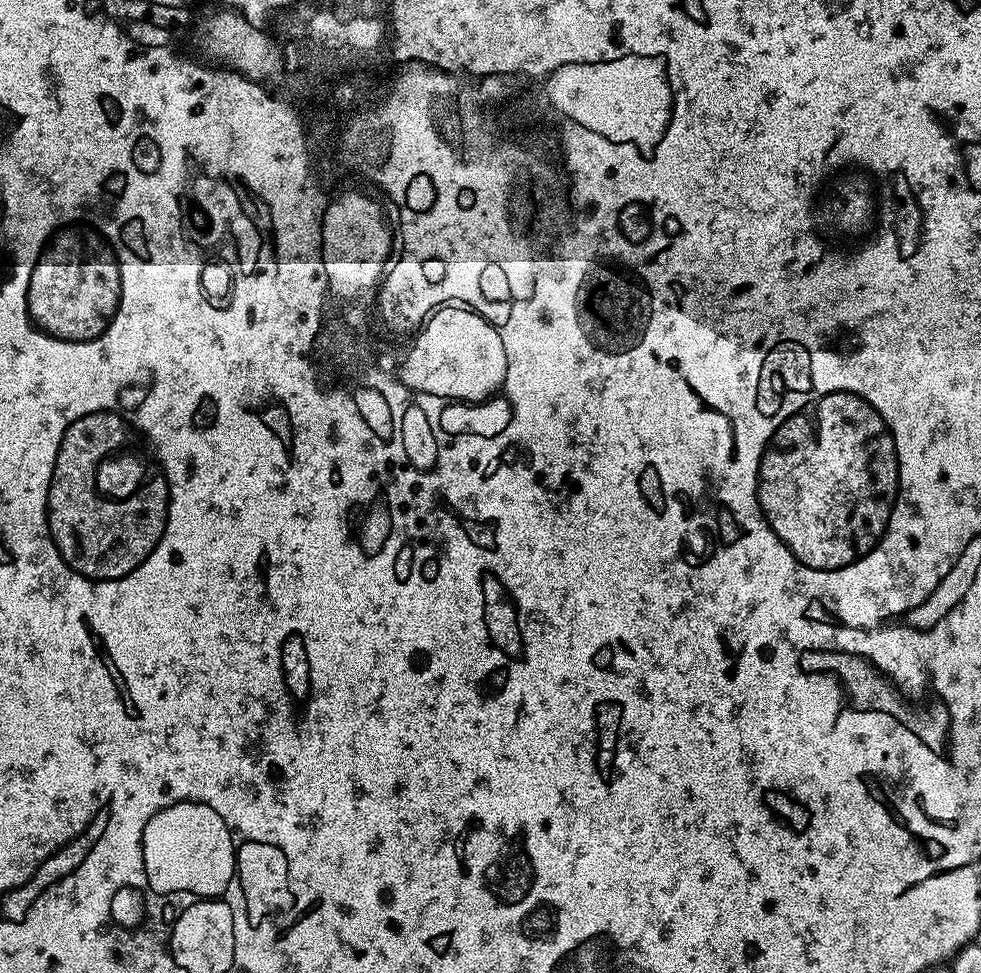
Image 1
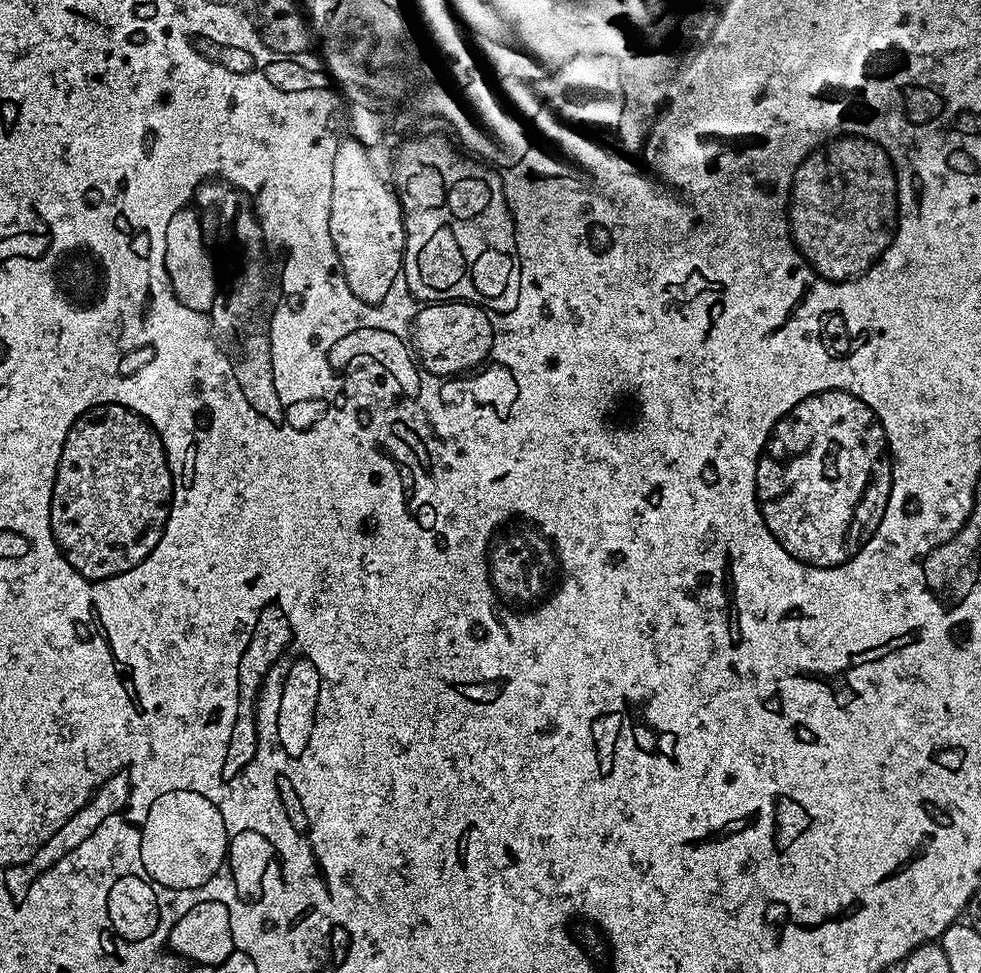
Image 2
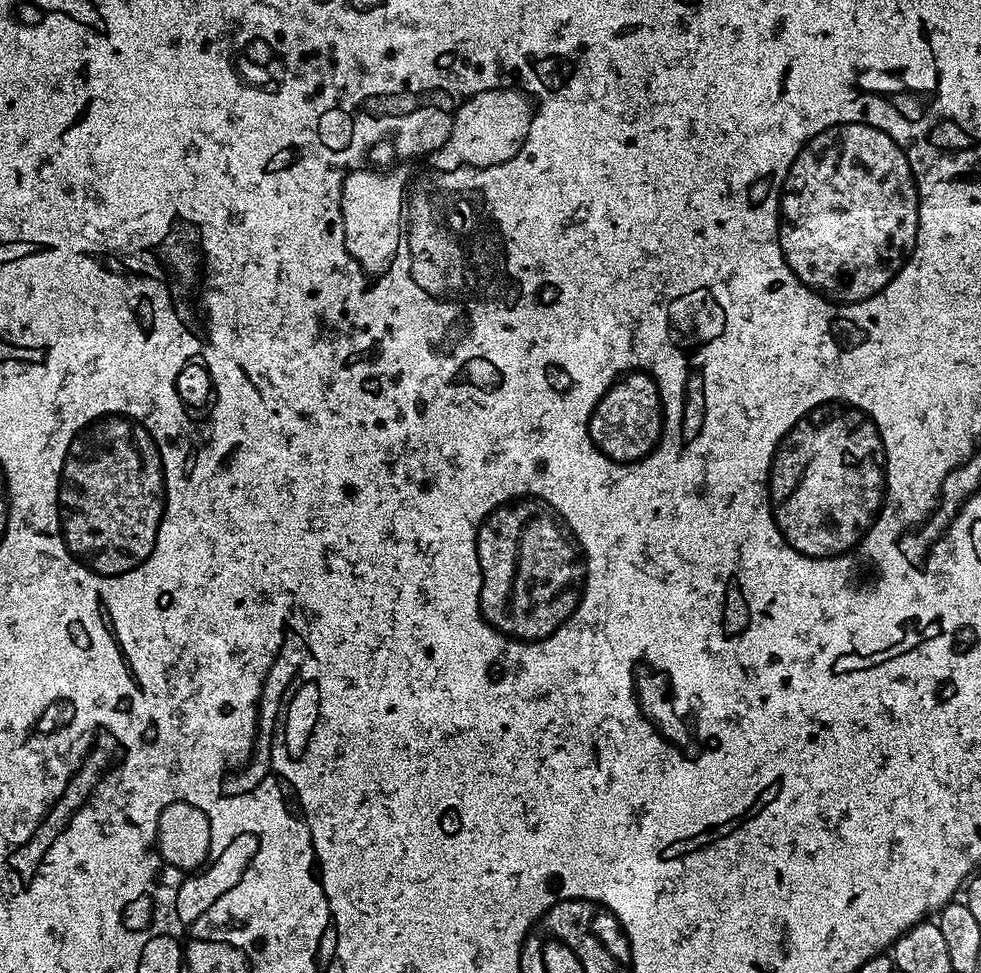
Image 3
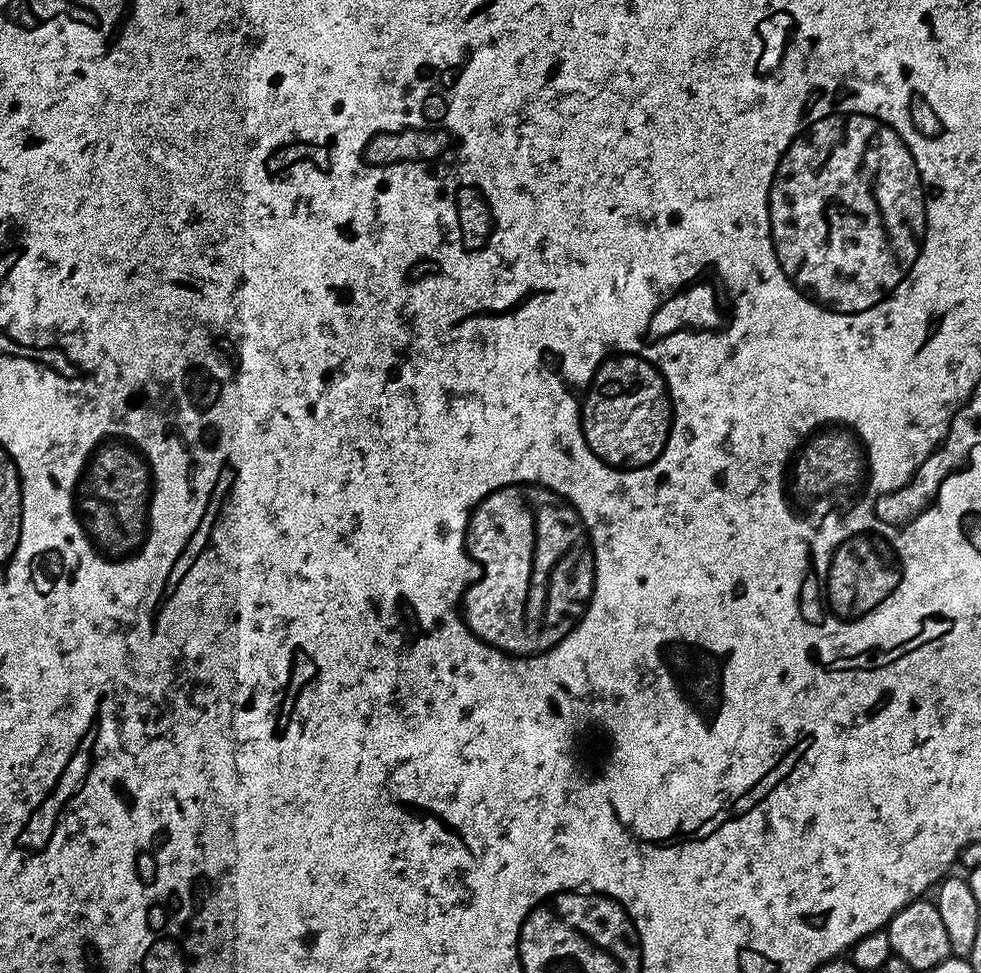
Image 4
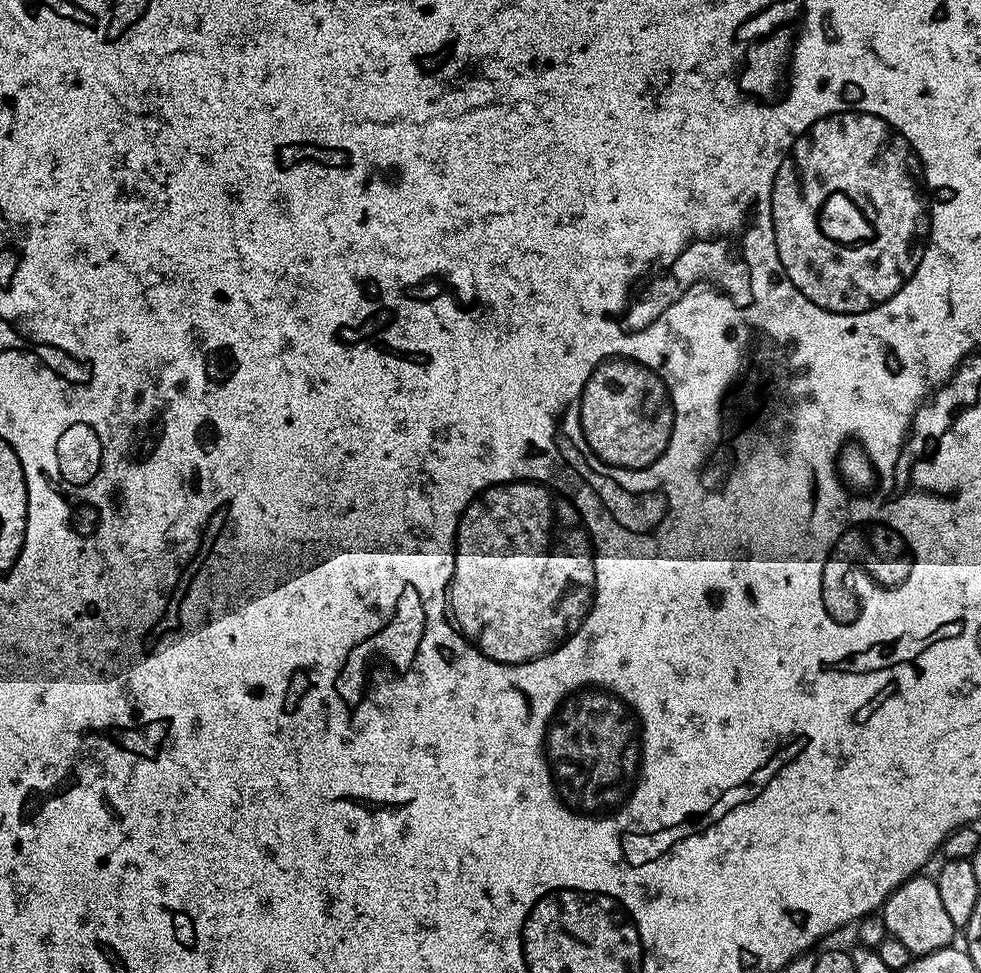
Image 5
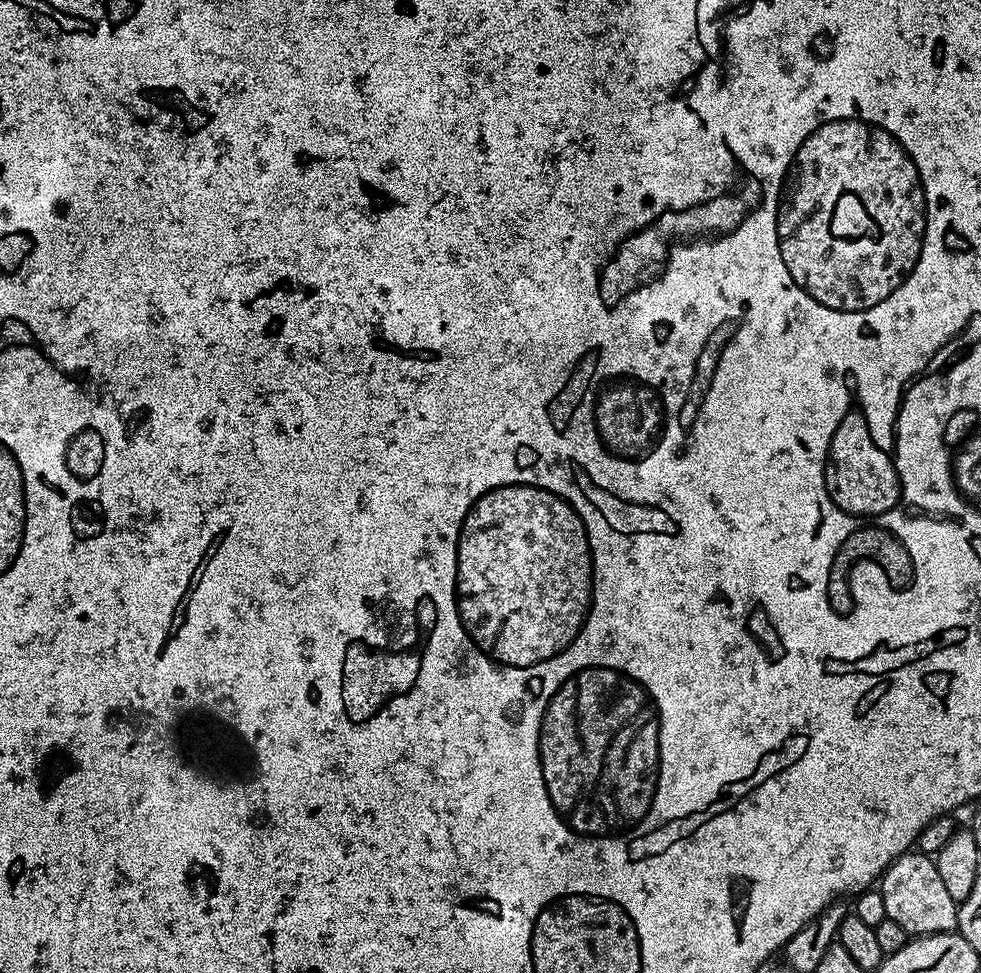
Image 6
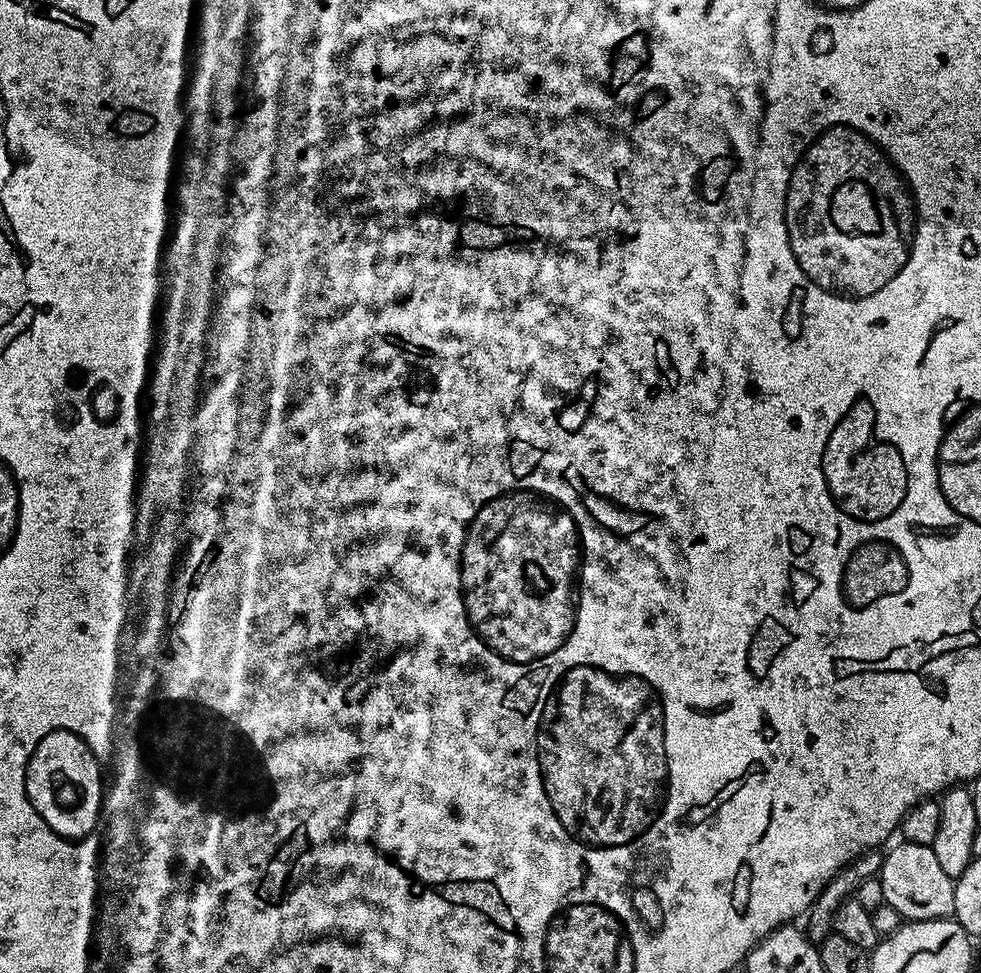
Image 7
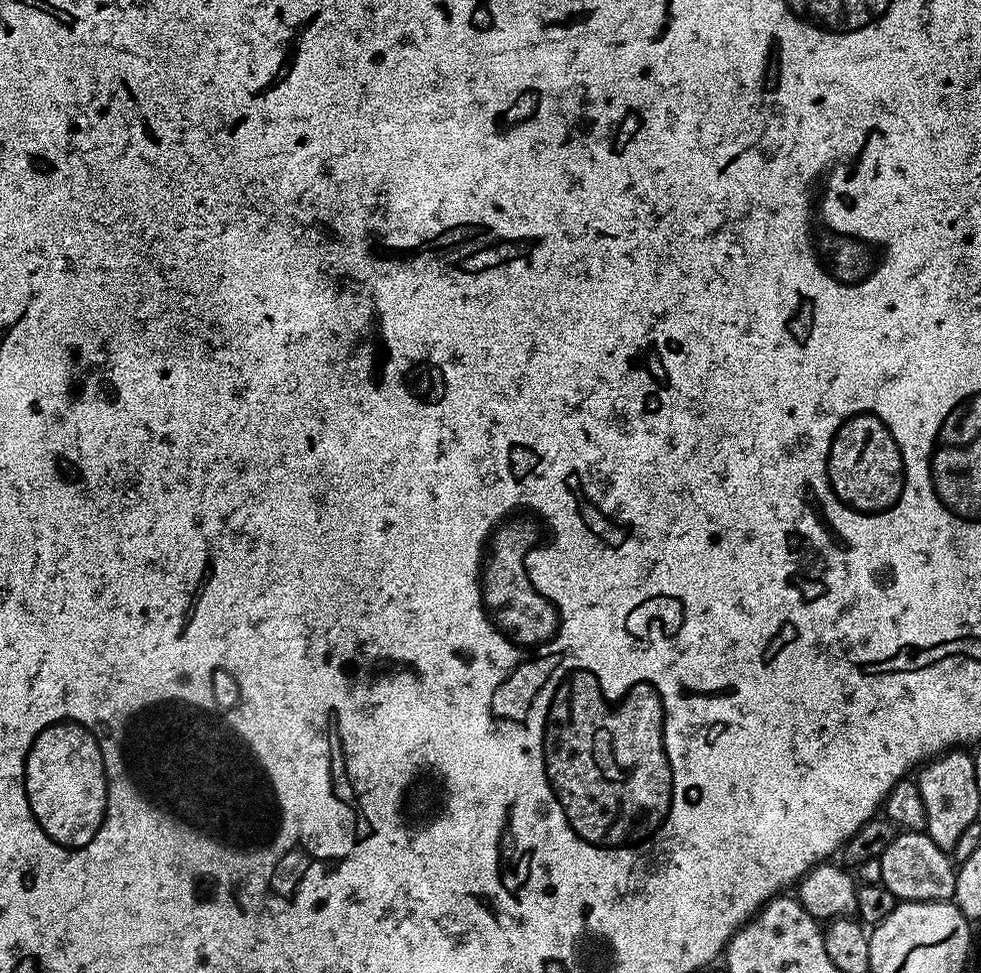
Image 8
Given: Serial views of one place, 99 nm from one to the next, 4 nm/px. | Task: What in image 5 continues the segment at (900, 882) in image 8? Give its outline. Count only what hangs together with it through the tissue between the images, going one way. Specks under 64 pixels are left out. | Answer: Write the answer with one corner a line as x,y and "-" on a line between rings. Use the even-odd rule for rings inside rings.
917,874
902,882
902,886
898,886
888,895
882,909
888,935
898,938
913,957
925,956
938,949
951,947
955,941
953,939
958,936
958,929
946,915
935,879
931,875
924,875

